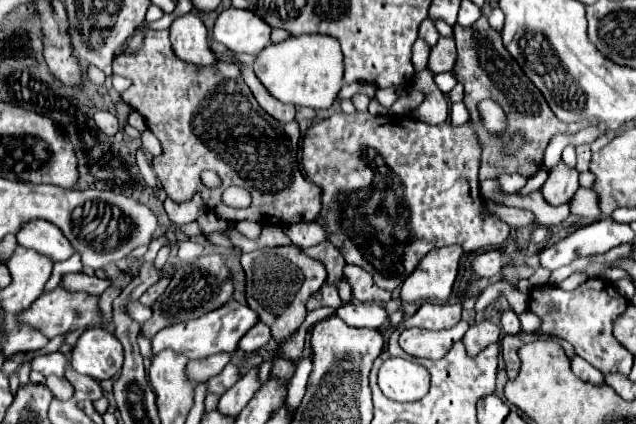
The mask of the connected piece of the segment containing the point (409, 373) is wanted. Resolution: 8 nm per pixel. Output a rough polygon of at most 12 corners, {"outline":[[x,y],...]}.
{"outline":[[387,360],[377,382],[389,400],[421,400],[429,372]]}

